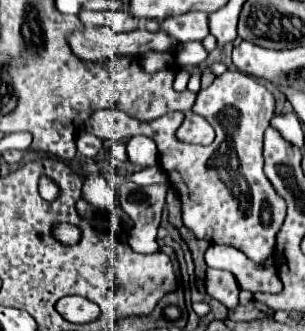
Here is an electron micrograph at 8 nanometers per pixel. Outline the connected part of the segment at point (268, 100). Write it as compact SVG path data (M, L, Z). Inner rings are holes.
M227 70L207 90L201 90L193 104L193 112L203 116L215 130L215 142L209 146L179 142L175 132L183 124L183 112L169 112L157 120L139 122L121 110L97 110L87 120L85 130L111 142L137 134L153 138L161 168L181 200L185 228L199 240L233 246L247 254L249 260L259 262L273 252L275 234L285 218L285 200L279 198L263 174L263 132L273 118L273 110L275 98L263 84L239 70Z

